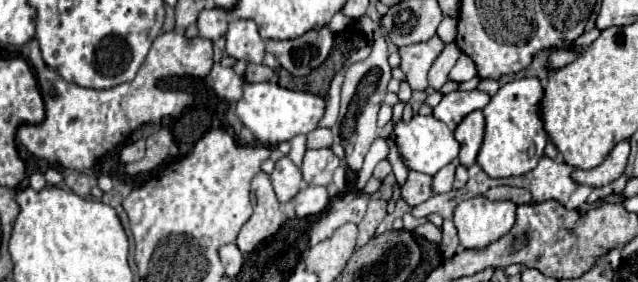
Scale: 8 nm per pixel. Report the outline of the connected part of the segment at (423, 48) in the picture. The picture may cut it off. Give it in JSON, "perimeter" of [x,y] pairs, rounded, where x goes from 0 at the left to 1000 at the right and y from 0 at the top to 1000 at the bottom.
{"perimeter":[[[687,128],[674,135],[671,149],[630,163],[624,177],[624,191],[630,206],[627,241],[636,262],[636,284],[646,319],[668,319],[671,312],[668,262],[693,177],[696,177],[696,149]]]}

